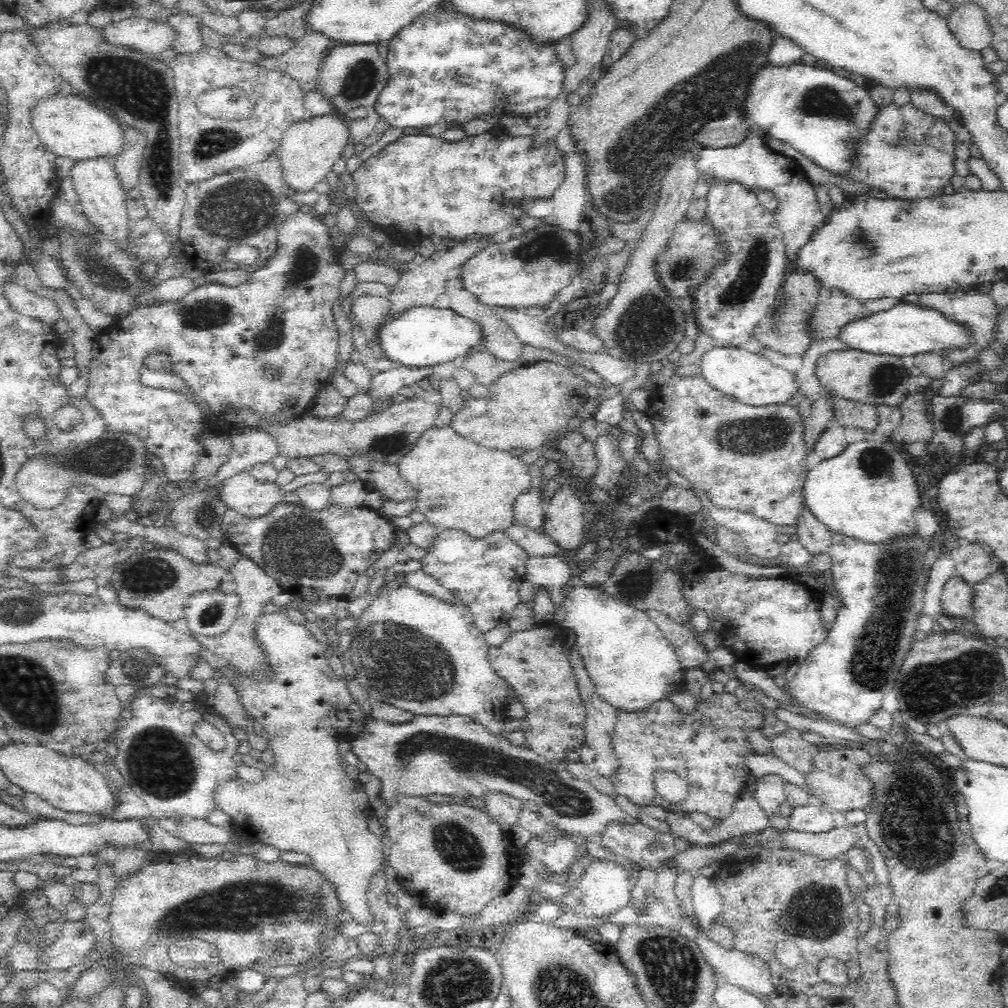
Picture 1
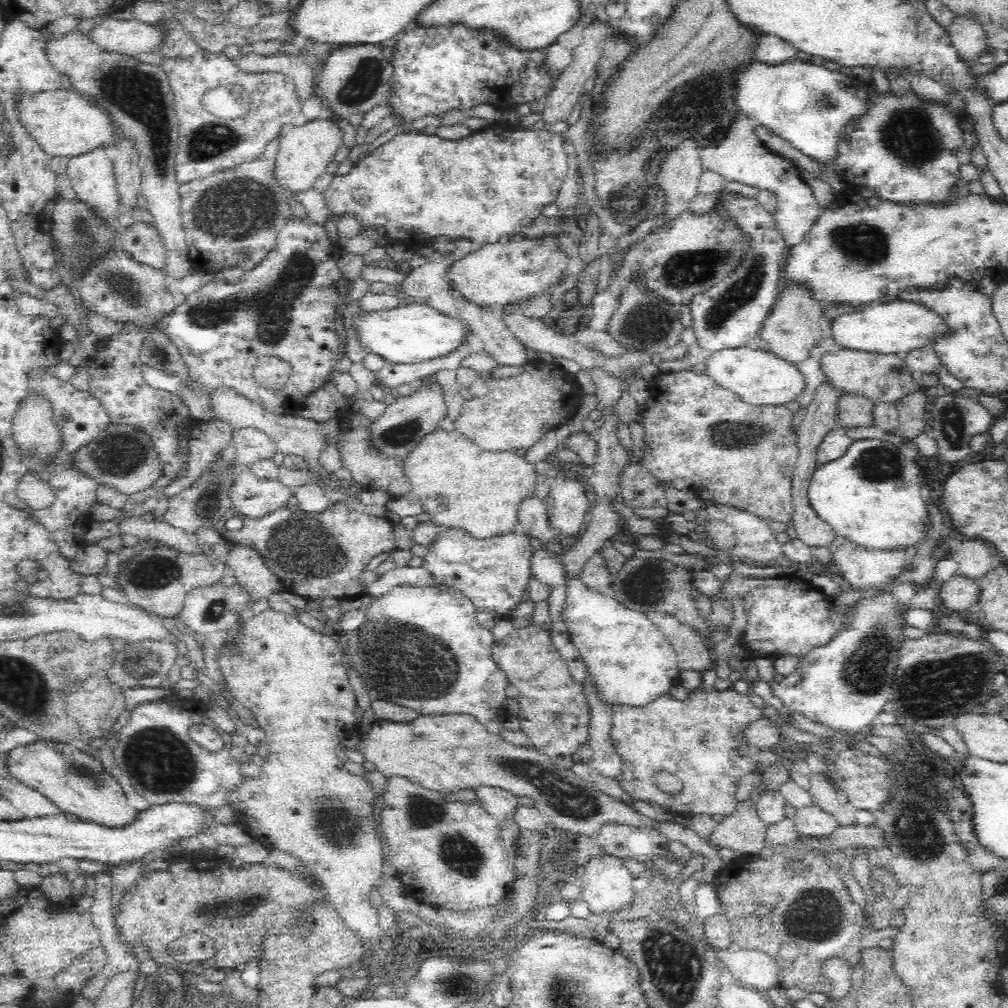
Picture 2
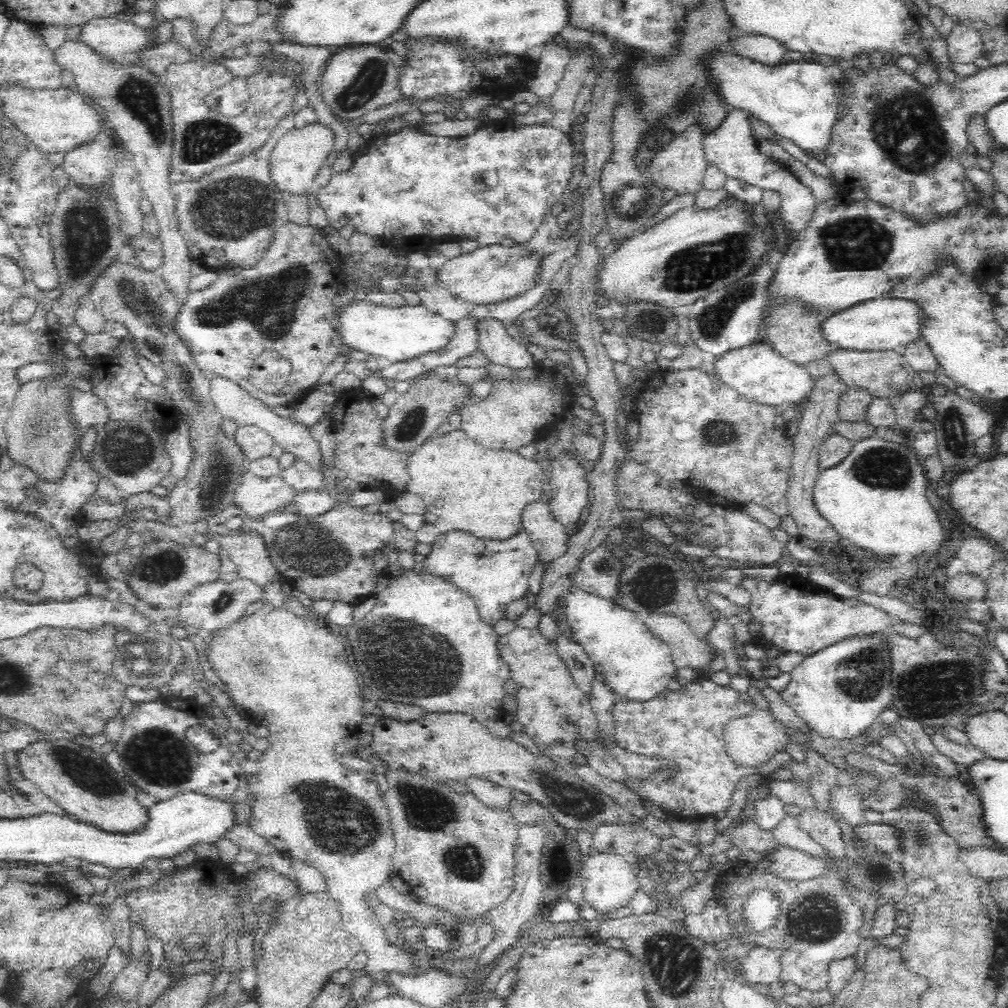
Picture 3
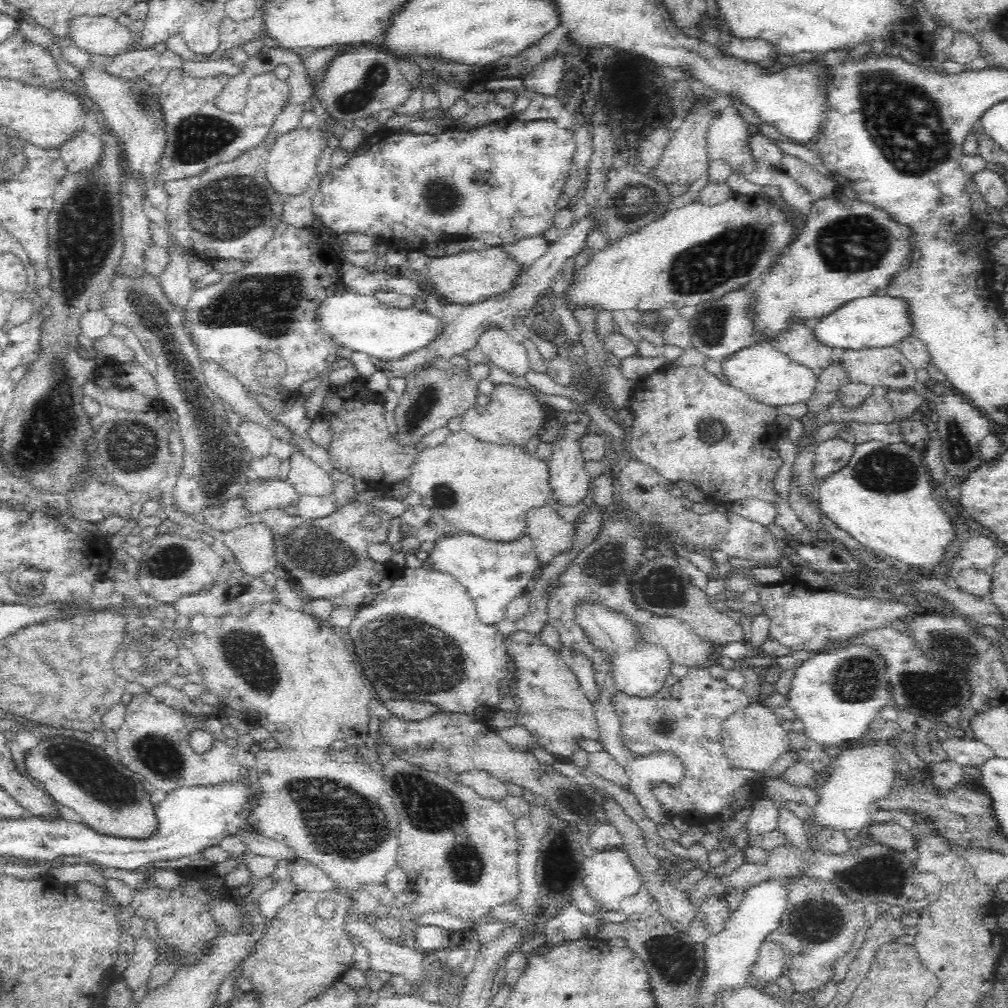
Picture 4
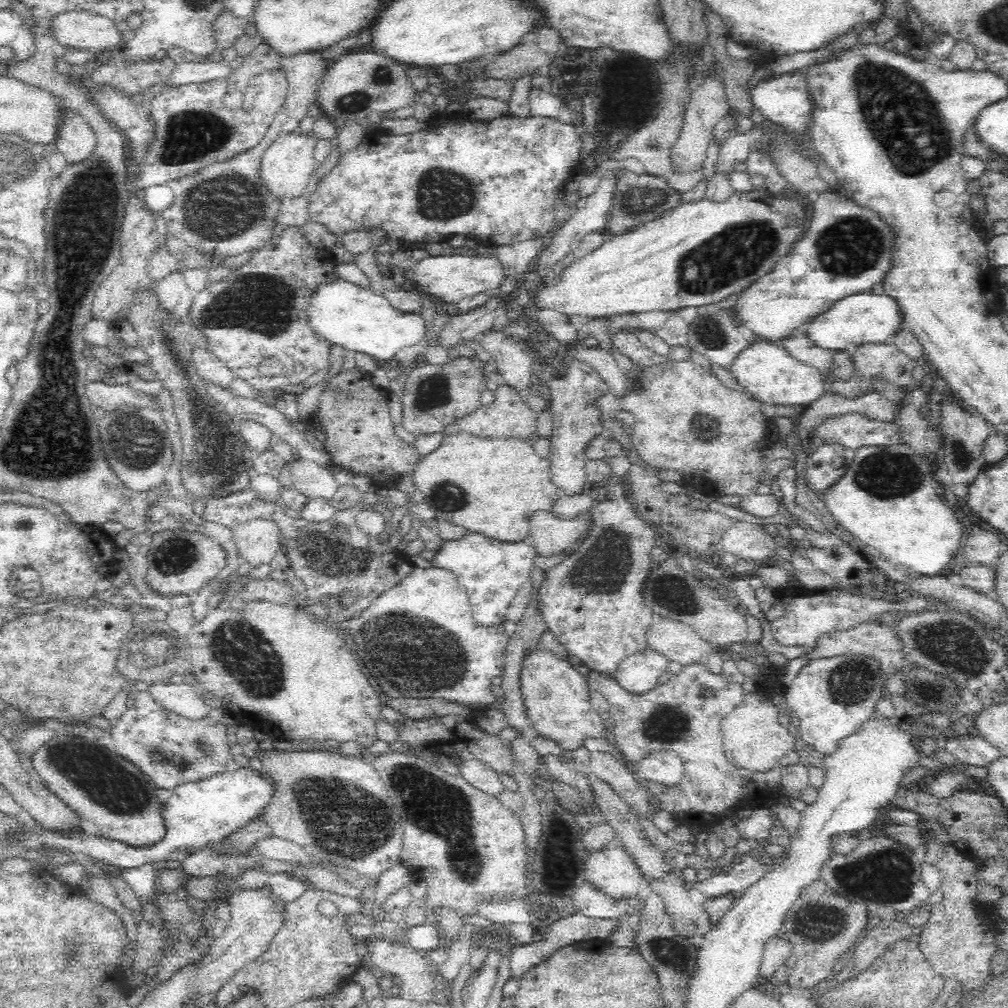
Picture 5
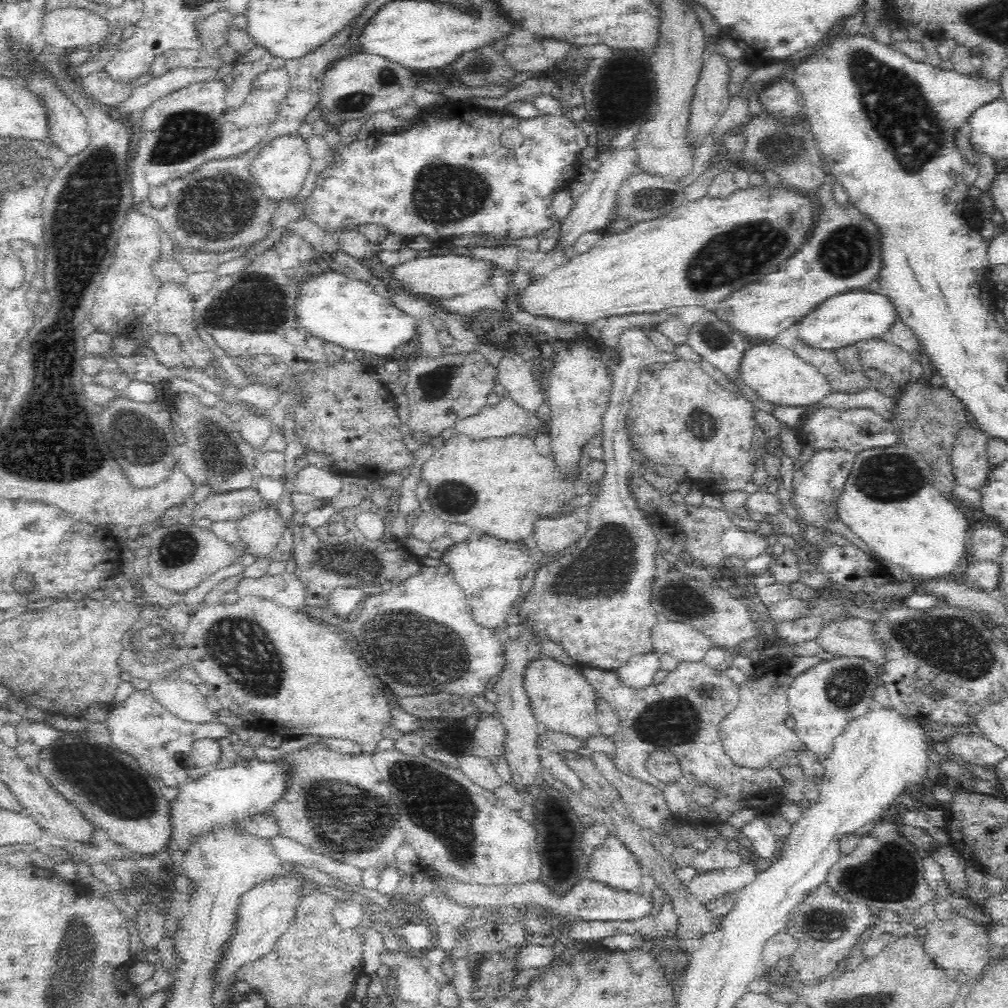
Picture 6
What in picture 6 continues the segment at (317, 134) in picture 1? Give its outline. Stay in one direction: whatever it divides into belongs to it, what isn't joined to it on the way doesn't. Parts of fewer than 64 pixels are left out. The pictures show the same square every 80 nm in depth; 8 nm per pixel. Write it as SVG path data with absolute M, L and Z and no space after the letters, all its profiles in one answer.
M286 135L274 138L262 152L252 160L250 164L250 176L256 182L256 186L262 190L262 194L268 200L279 201L293 200L299 193L305 193L306 175L310 170L312 158L308 154L307 142L302 138Z

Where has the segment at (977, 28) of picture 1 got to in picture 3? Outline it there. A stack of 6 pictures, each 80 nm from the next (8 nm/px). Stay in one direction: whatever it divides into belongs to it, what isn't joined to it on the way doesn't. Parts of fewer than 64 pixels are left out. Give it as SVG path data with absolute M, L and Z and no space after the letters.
M956 25L945 44L948 61L970 64L982 56L982 39L976 31Z

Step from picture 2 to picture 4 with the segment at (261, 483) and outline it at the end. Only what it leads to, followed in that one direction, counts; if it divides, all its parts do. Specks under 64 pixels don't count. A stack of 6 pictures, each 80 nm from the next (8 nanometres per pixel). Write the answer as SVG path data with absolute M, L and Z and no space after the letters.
M278 478L272 479L268 487L258 487L256 480L249 480L247 490L242 496L250 512L262 512L268 508L292 511L301 498L287 481Z

